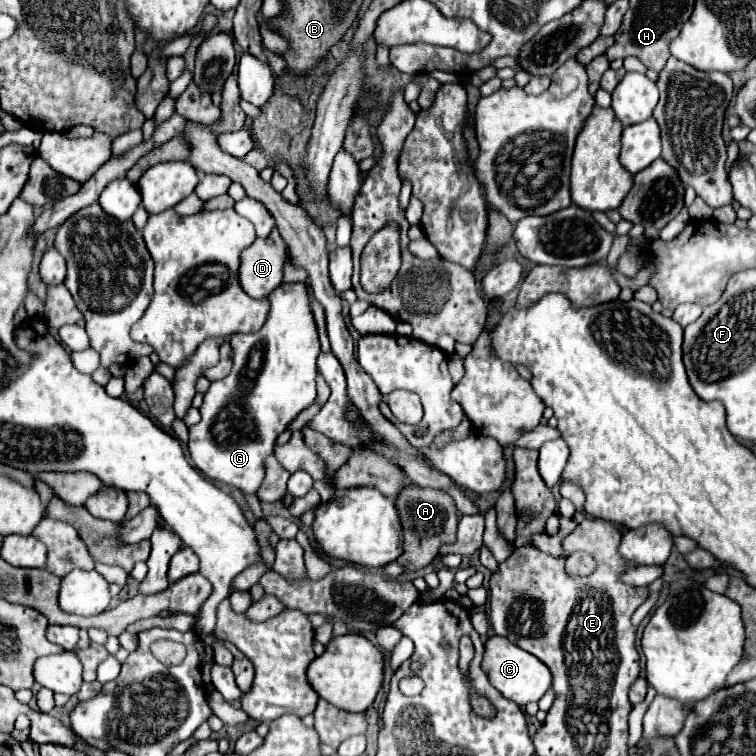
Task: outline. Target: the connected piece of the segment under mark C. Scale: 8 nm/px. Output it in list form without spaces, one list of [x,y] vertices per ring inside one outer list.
[[[493,635],[485,643],[485,653],[483,653],[483,669],[491,681],[491,685],[509,701],[515,701],[519,707],[525,707],[529,701],[539,701],[545,691],[551,687],[551,673],[549,669],[535,657],[529,655],[527,651],[519,649],[505,637]]]

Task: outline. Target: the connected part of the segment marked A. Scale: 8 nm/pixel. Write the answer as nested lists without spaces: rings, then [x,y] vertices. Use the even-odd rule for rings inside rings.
[[[411,483],[407,485],[407,489],[403,489],[403,493],[399,493],[399,497],[395,497],[395,507],[399,509],[399,517],[403,521],[403,553],[397,563],[405,567],[405,573],[427,567],[439,555],[439,549],[443,545],[455,541],[459,517],[451,495],[433,487],[421,487],[417,483]]]

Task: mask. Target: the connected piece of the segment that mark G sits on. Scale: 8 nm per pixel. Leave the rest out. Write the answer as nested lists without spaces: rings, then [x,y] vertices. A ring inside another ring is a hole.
[[[281,283],[269,295],[269,315],[265,325],[257,333],[233,335],[229,339],[233,347],[233,369],[221,379],[213,381],[205,393],[201,405],[201,421],[189,427],[189,455],[195,467],[209,479],[219,483],[229,483],[243,491],[255,493],[263,481],[263,461],[273,453],[277,437],[291,425],[291,421],[317,399],[315,377],[317,377],[317,355],[319,355],[319,337],[309,307],[309,287],[307,283]]]

